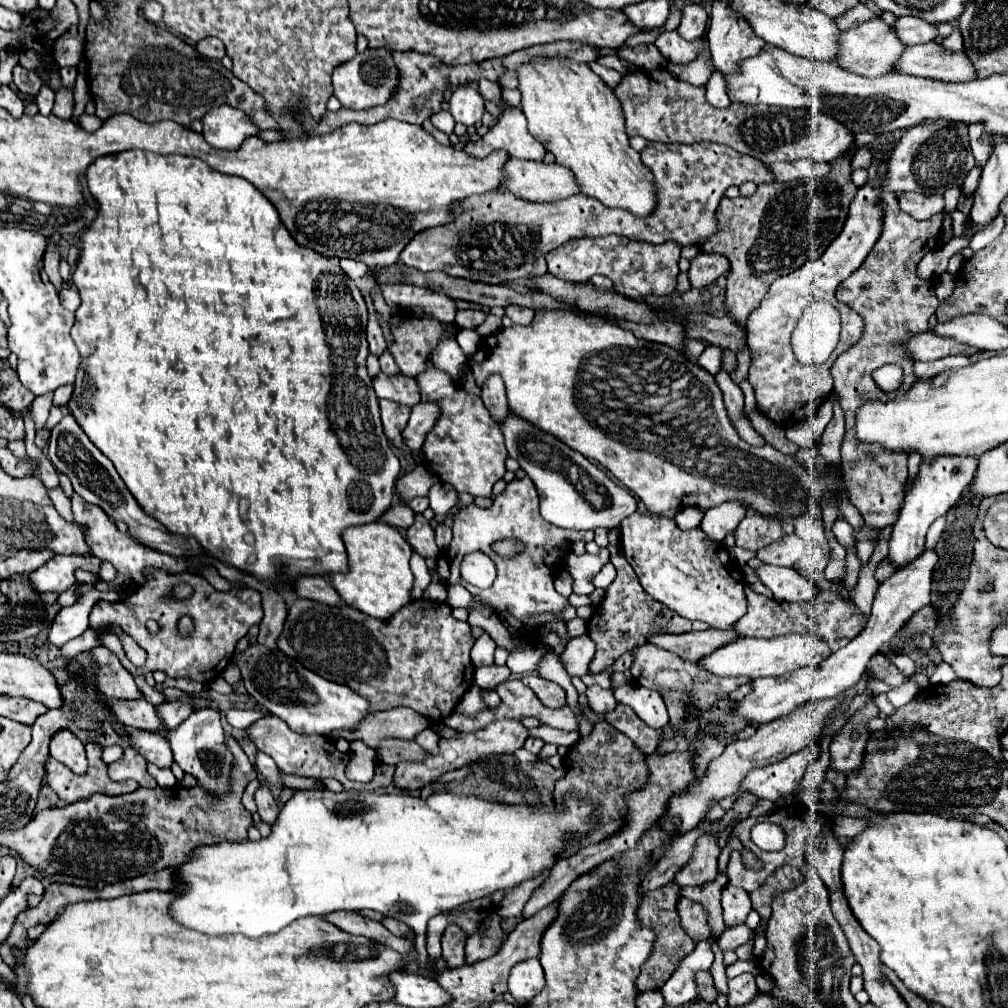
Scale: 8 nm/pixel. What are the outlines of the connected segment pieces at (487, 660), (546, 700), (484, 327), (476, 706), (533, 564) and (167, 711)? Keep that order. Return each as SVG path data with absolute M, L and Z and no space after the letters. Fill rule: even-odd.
M482 633L476 641L474 647L470 651L470 657L475 667L487 666L494 663L494 649L498 645L494 643L494 639L488 633Z
M524 675L520 681L526 683L546 707L556 709L556 707L566 705L566 691L560 685L556 685L552 681L546 681L540 675Z
M489 314L486 320L476 328L476 332L482 337L486 338L500 329L502 329L502 319L495 315Z
M472 687L466 695L464 695L464 701L462 701L462 707L464 707L464 715L468 715L468 717L474 717L474 715L478 715L484 707L486 707L486 703L484 703L484 699L482 699L482 689L480 687Z
M530 477L510 481L506 485L504 493L494 499L492 507L482 509L472 503L472 505L460 509L460 513L456 513L453 519L454 539L452 539L450 547L436 561L436 573L444 587L462 585L472 595L478 595L478 597L482 597L482 601L490 603L498 613L510 613L518 621L524 621L528 615L534 615L534 613L554 613L556 615L556 613L562 613L570 605L570 601L554 589L552 567L564 563L568 551L572 549L572 545L576 541L584 541L584 543L592 541L594 531L566 531L562 527L550 527L550 523L546 523L540 517L538 493L536 493L536 487ZM506 537L524 541L526 551L514 559L502 559L500 555L496 555L492 551L490 543L494 543L498 539L506 539ZM472 551L482 551L496 563L498 573L496 573L492 587L488 587L488 589L478 589L462 579L460 565L462 565L464 557ZM552 551L554 551L554 565L552 565Z
M172 701L156 707L158 707L158 717L162 719L162 723L166 723L168 729L178 727L192 713L192 705L188 701Z

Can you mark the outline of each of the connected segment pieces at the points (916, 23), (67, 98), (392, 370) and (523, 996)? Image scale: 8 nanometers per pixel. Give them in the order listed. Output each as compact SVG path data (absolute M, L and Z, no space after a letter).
M898 17L892 25L898 39L902 39L904 45L916 45L916 43L928 43L936 39L938 31L932 23L920 19L920 17Z
M74 87L72 89L60 89L56 93L56 103L52 113L62 117L62 119L70 119L74 111Z
M384 351L380 355L380 367L386 375L396 375L398 373L398 365L394 363L394 357L390 357L390 351Z
M538 957L526 959L522 963L516 963L510 969L508 977L508 991L514 995L518 1003L530 1003L530 999L540 993L544 987L544 973L540 967Z

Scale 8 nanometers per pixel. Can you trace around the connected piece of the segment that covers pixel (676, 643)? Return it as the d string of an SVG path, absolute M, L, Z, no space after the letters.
M708 629L702 633L686 633L686 635L650 635L652 645L660 649L668 649L670 653L686 661L694 661L706 653L712 653L714 649L734 639L738 639L736 633L718 631L718 629Z

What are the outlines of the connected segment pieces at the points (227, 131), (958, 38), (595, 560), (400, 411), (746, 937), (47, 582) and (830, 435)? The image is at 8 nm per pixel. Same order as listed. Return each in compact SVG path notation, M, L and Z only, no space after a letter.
M230 105L214 107L202 117L202 123L204 123L202 135L206 137L206 141L212 147L228 151L238 149L248 135L256 135L258 131L258 127L250 121L248 115Z
M950 21L950 25L954 27L954 31L952 31L950 37L942 39L940 45L946 47L946 49L950 49L950 51L964 51L964 45L962 45L962 33L960 33L960 27L958 27L958 21Z
M600 549L598 555L574 555L570 553L566 559L568 573L574 579L574 593L578 595L590 595L594 591L594 585L590 583L592 577L602 569L602 565L608 563L608 549Z
M380 399L380 413L382 413L382 423L384 423L384 433L396 447L400 447L406 453L408 453L408 449L402 445L402 435L400 433L408 423L410 411L412 411L410 407L402 407L400 403L390 403L386 399Z
M742 923L732 929L726 929L726 933L718 939L718 945L720 945L720 949L736 949L736 947L748 943L752 939L752 935L754 935L754 929L750 929L748 925Z
M54 555L50 563L44 563L42 567L28 573L28 579L32 587L38 593L64 593L74 583L74 569L82 567L86 571L98 573L100 559L94 557L74 557L74 555Z
M832 393L828 397L828 401L832 401L832 409L834 409L834 417L832 421L826 425L824 433L822 433L822 439L820 439L820 457L824 463L830 463L830 465L840 465L840 443L844 439L844 433L846 433L846 425L844 425L844 411L840 407L840 401L838 401L838 395Z

